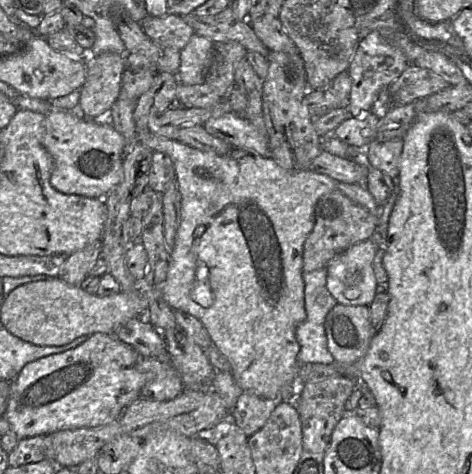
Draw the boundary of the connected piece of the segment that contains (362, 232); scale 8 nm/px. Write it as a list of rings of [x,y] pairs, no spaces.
[[[339,189],[321,196],[315,205],[314,214],[314,227],[304,243],[303,272],[312,272],[326,268],[327,264],[337,254],[369,239],[378,225],[376,216],[355,204]]]

